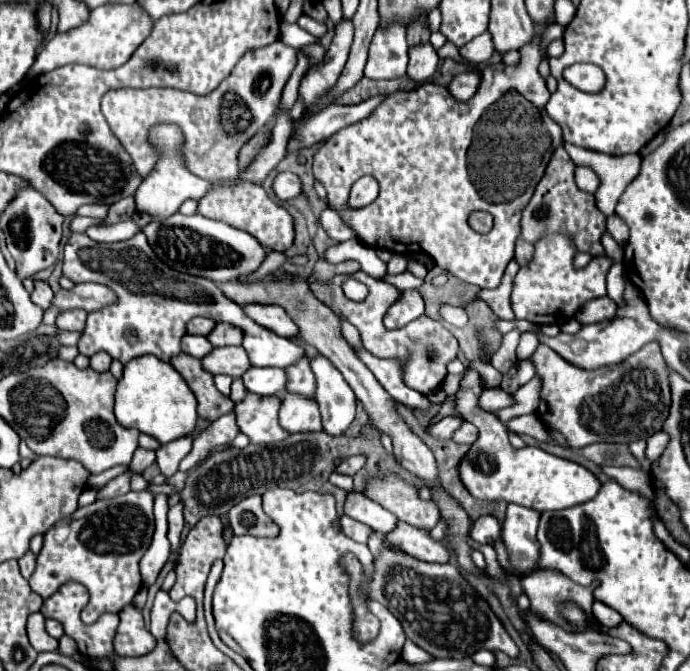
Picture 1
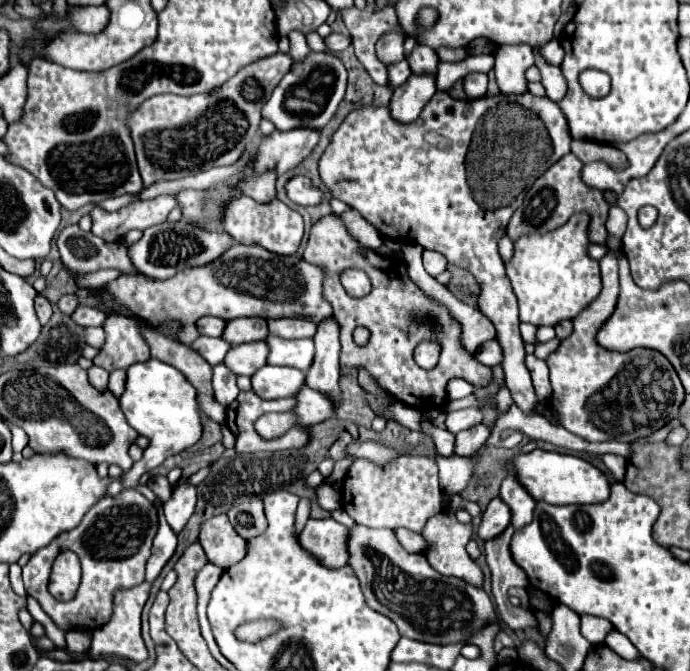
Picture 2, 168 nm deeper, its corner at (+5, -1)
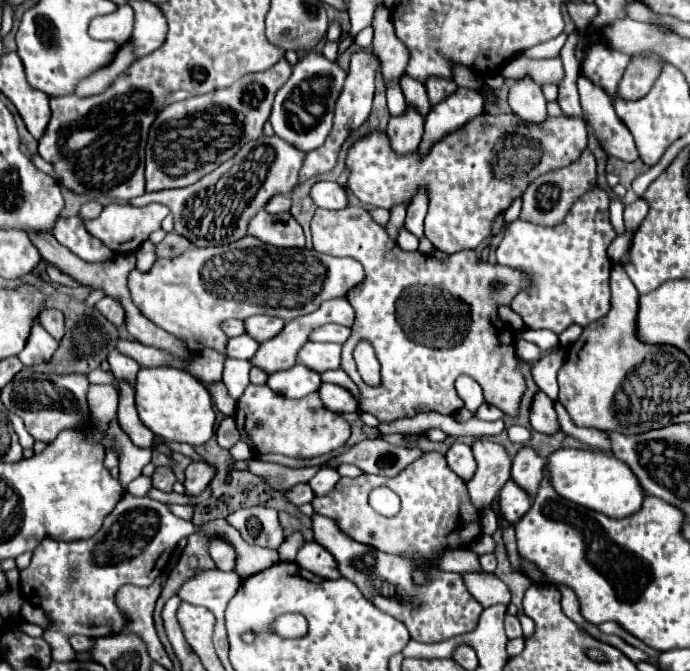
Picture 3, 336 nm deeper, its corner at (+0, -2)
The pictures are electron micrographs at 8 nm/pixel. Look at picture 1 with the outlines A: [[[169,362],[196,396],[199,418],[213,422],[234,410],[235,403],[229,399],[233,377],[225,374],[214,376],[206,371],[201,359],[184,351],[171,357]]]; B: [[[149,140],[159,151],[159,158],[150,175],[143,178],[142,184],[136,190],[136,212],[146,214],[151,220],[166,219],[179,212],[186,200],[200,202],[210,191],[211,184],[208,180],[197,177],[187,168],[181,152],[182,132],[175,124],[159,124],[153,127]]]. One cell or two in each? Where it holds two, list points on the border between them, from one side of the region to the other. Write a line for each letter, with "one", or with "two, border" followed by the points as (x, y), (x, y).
A: two, border (215, 376), (214, 385), (228, 397)
B: one

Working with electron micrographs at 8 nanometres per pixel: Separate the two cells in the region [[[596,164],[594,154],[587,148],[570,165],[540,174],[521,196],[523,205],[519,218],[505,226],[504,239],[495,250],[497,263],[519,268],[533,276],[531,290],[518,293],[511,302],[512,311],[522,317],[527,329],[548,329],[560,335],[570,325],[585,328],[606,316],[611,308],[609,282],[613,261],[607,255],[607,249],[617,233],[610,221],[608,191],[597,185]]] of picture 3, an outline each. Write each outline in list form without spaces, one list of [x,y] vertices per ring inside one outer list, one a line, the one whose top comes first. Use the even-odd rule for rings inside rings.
[[[587,148],[580,154],[580,158],[570,163],[570,165],[540,174],[534,181],[530,182],[530,185],[521,196],[523,205],[519,215],[520,220],[547,226],[560,223],[570,212],[574,201],[597,186],[596,164],[597,161],[594,158],[594,154]]]
[[[600,185],[592,188],[574,201],[570,212],[553,226],[539,225],[531,221],[516,220],[505,226],[504,239],[495,250],[500,265],[519,268],[533,276],[534,285],[527,292],[520,292],[511,302],[512,311],[520,315],[527,329],[548,329],[560,335],[570,325],[580,325],[585,328],[606,316],[611,308],[610,271],[613,261],[607,255],[610,243],[617,237],[616,230],[610,221],[608,191]]]

